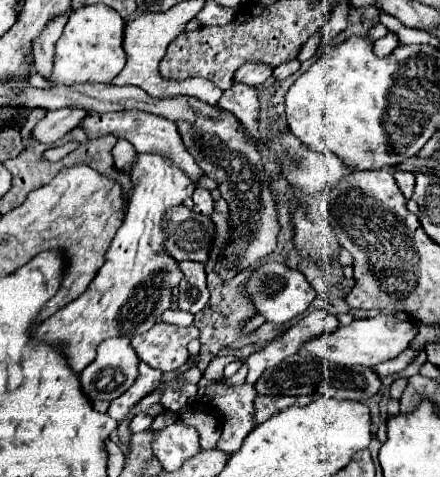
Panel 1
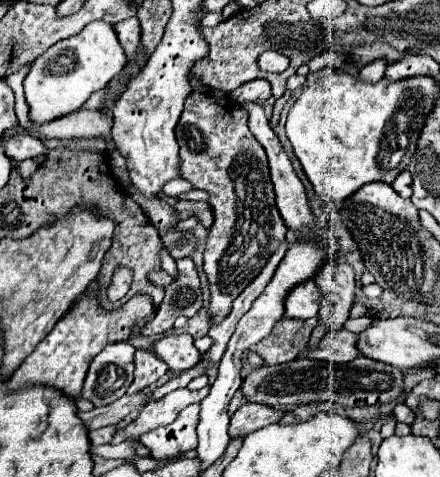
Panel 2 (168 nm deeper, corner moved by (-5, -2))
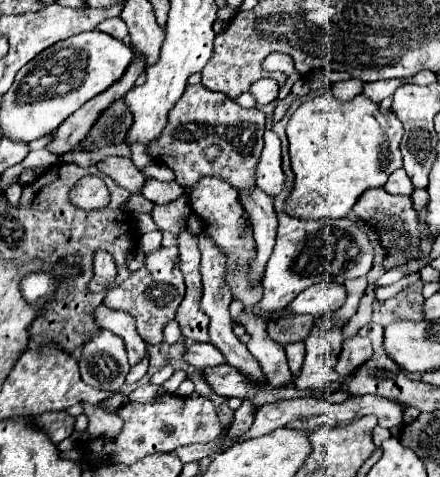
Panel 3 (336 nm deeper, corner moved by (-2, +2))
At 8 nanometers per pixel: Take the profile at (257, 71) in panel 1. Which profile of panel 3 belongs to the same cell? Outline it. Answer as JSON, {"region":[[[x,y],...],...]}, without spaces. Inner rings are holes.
{"region":[[[269,78],[259,80],[259,82],[255,82],[251,86],[251,94],[257,98],[259,104],[269,104],[269,102],[273,102],[277,98],[279,84],[275,80],[269,80]]]}

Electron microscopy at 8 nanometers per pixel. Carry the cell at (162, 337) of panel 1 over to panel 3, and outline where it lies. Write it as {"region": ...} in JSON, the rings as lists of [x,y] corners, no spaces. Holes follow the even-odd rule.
{"region":[[[195,342],[191,348],[187,348],[185,352],[185,360],[197,368],[203,366],[219,366],[225,364],[225,356],[221,354],[221,350],[217,350],[211,342]]]}

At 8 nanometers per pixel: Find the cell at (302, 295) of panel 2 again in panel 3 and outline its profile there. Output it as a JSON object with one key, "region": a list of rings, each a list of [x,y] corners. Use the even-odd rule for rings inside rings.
{"region":[[[323,280],[319,284],[313,284],[311,288],[303,290],[287,306],[287,310],[291,314],[311,314],[313,318],[321,318],[323,314],[339,310],[345,304],[345,298],[347,298],[347,292],[345,292],[343,284]]]}

